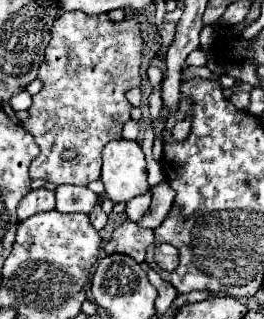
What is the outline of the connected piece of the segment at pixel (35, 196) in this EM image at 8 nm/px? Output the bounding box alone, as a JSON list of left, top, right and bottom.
[17,190,55,220]

